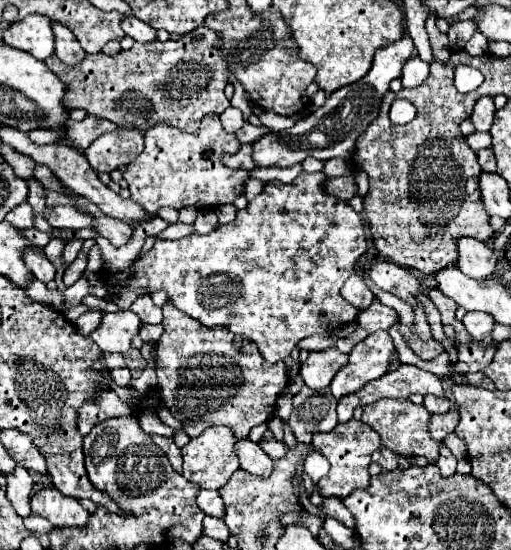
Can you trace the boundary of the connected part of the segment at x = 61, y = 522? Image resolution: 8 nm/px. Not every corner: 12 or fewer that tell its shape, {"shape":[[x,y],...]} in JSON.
{"shape":[[41,488],[31,510],[57,528],[85,526],[89,512],[57,488]]}

